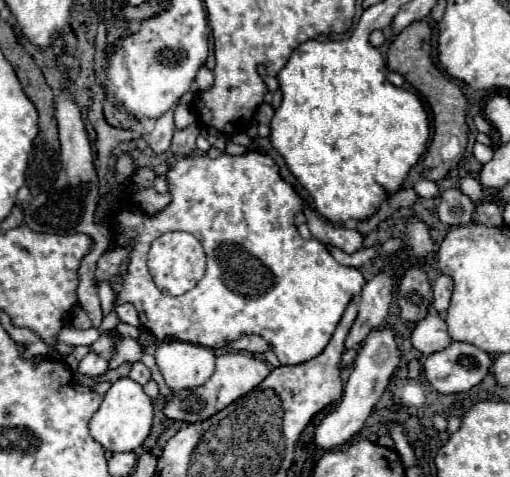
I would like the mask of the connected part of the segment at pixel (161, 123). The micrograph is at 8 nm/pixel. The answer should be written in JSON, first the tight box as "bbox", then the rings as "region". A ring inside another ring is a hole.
{"bbox":[149,109,175,153],"region":[[[173,109],[167,111],[163,117],[157,119],[155,123],[155,129],[151,131],[149,135],[149,145],[155,153],[165,153],[171,145],[171,139],[173,139],[173,133],[175,133],[175,125],[173,125]]]}

